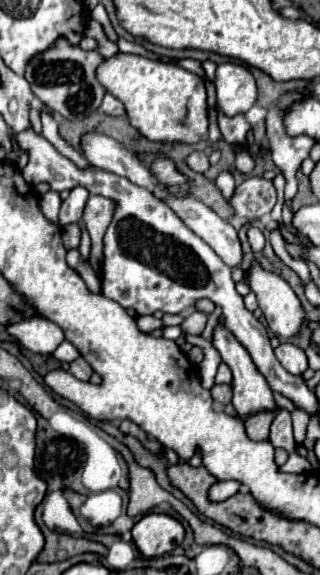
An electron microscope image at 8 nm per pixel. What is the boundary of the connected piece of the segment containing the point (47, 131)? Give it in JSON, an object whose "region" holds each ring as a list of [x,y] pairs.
{"region":[[[41,104],[39,112],[41,112],[41,124],[43,124],[43,132],[41,132],[43,138],[49,140],[63,156],[67,156],[69,160],[73,160],[79,168],[85,168],[85,166],[87,166],[87,158],[85,158],[81,152],[73,150],[73,148],[61,138],[61,134],[59,134],[59,124],[57,124],[55,116],[49,112],[49,108],[47,108],[45,104]]]}

